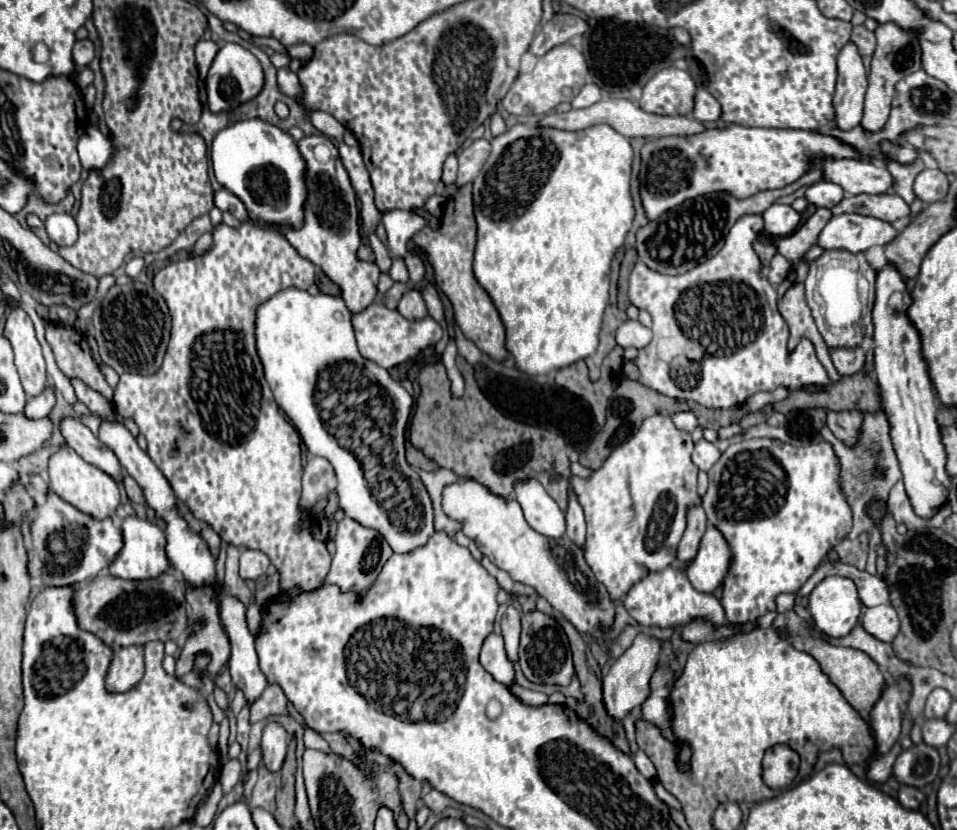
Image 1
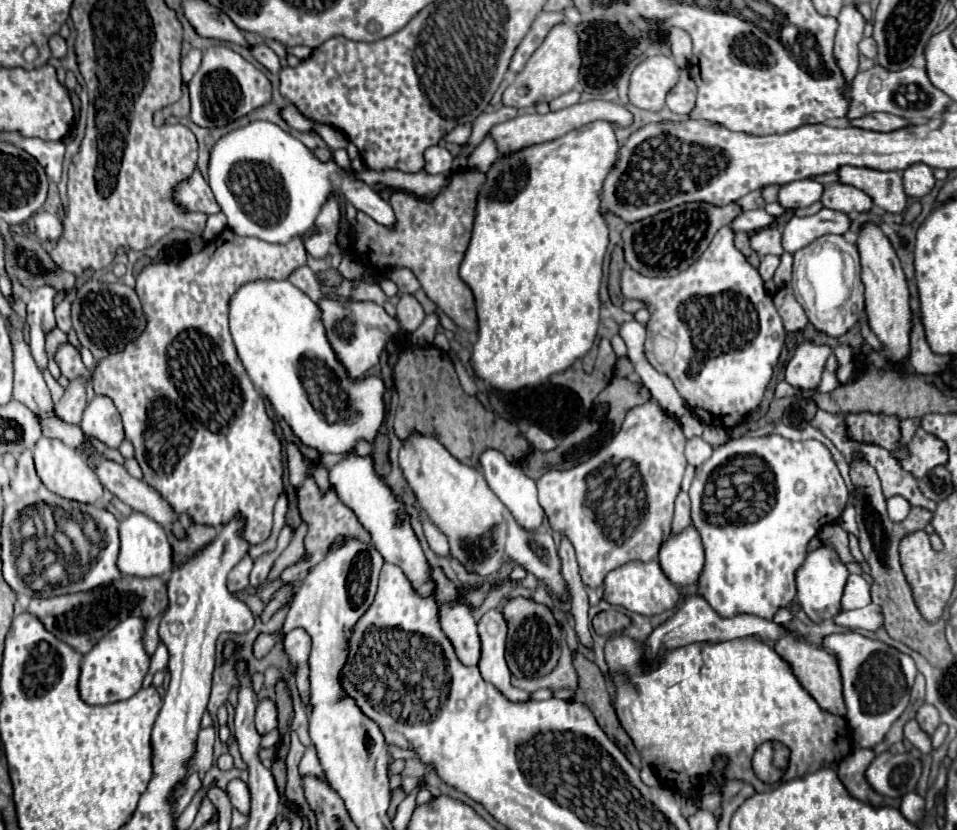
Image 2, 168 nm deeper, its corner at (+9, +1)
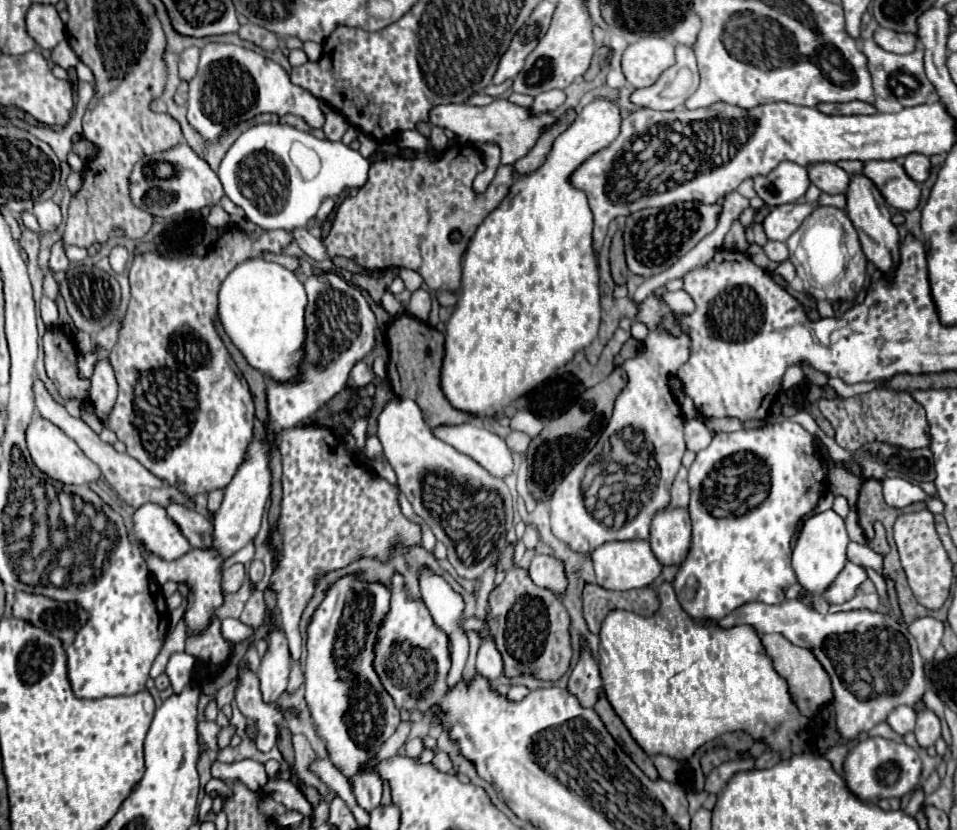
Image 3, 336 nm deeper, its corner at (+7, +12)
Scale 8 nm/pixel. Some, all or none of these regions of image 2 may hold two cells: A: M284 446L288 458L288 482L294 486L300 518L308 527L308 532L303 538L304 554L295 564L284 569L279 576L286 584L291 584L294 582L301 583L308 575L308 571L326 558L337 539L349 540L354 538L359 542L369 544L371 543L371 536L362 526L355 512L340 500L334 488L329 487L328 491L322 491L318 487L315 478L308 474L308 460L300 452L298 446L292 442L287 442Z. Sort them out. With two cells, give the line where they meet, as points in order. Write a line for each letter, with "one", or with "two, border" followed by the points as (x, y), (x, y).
A: one

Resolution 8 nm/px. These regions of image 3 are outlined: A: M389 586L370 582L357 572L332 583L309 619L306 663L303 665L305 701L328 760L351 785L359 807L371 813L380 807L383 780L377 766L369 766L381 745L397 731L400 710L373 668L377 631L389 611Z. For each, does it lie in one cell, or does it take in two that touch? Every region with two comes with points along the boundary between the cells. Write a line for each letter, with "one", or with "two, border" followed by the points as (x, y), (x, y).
A: one

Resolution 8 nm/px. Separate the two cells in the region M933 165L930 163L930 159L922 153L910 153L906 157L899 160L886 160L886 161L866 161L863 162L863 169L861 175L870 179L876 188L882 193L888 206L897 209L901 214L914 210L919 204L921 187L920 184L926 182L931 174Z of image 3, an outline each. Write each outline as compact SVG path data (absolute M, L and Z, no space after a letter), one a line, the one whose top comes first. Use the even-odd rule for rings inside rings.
M922 153L906 155L906 157L902 158L901 164L908 177L918 184L926 182L933 169L928 156L922 155Z
M901 161L863 162L861 175L870 179L882 193L888 206L901 214L914 210L919 204L921 187L908 177Z

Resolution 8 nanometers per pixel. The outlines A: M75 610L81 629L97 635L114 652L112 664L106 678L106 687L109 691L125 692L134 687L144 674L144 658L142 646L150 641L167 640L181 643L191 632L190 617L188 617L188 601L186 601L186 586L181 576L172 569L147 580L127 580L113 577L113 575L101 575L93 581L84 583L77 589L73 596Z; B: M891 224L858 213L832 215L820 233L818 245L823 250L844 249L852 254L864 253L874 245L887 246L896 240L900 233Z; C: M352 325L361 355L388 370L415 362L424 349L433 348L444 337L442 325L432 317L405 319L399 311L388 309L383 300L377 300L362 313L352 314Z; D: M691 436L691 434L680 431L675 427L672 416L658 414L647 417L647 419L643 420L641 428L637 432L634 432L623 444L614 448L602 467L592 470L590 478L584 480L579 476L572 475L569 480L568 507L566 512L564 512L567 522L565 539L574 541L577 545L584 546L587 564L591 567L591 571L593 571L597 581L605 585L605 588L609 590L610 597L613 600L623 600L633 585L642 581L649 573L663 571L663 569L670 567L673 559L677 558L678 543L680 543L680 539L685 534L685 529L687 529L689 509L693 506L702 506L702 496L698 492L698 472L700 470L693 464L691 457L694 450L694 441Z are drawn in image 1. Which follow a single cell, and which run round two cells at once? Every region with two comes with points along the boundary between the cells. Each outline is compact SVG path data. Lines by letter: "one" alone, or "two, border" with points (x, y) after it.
A: two, border (142, 645), (122, 646), (115, 651)
B: one
C: one
D: two, border (570, 490), (576, 495), (583, 511), (585, 519), (584, 545)

